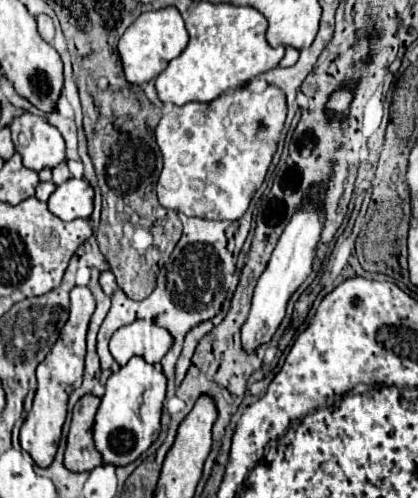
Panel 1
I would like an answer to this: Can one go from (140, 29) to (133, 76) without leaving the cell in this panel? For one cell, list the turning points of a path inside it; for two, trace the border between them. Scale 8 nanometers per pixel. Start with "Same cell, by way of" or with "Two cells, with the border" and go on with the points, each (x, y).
Same cell, by way of (136, 53)

